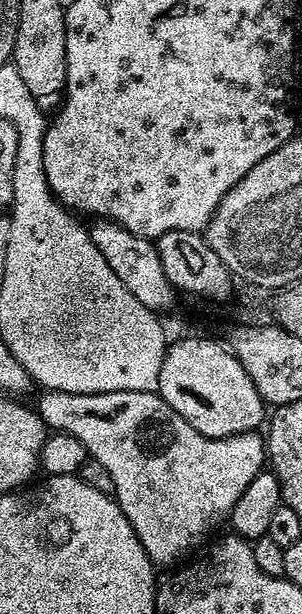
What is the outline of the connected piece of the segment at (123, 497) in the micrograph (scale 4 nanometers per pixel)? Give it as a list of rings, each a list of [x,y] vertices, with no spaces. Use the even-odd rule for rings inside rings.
[[[45,390],[40,395],[41,397],[38,398],[37,405],[35,405],[35,411],[41,416],[41,421],[44,422],[46,429],[53,432],[66,432],[75,438],[79,438],[79,442],[83,442],[86,453],[107,469],[107,474],[111,474],[111,482],[113,483],[112,495],[115,497],[118,506],[123,510],[125,517],[131,522],[143,550],[157,566],[169,564],[172,560],[179,559],[200,536],[207,535],[220,520],[222,523],[228,517],[229,511],[235,506],[235,502],[239,502],[239,494],[243,494],[243,490],[247,490],[247,482],[251,482],[251,478],[258,476],[267,464],[267,444],[262,437],[261,440],[257,437],[258,433],[256,431],[212,440],[203,434],[199,434],[199,430],[195,430],[195,426],[191,426],[182,416],[175,414],[175,410],[171,410],[171,406],[167,406],[167,402],[163,402],[163,398],[156,392],[115,390],[111,394],[63,394],[62,392]]]

